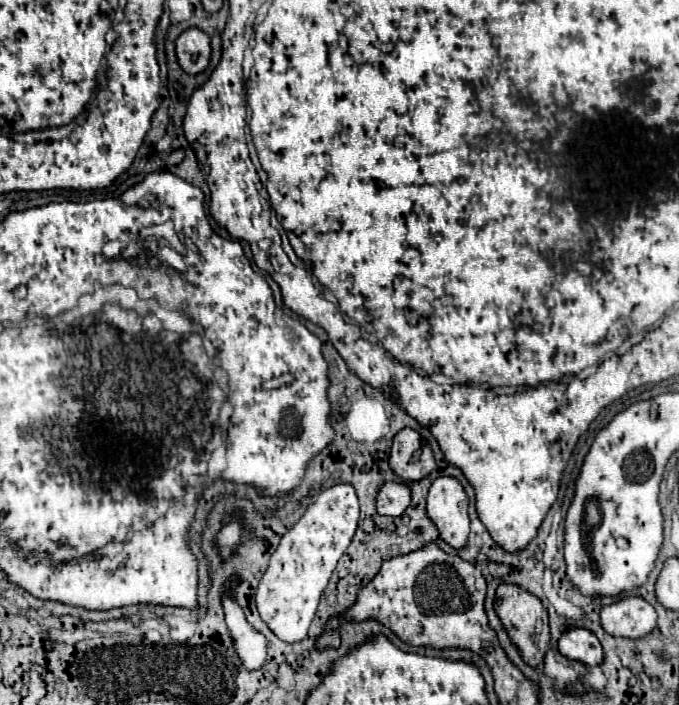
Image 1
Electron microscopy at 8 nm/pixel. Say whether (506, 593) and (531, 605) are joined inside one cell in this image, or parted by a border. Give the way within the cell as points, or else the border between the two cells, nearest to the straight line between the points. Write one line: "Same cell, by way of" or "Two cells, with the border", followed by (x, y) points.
Same cell, by way of (516, 599)

